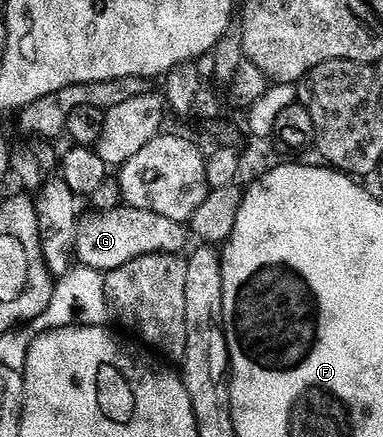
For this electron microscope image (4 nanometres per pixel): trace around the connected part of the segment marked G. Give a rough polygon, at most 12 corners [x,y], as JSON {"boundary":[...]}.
{"boundary":[[120,204],[77,223],[74,256],[105,274],[180,254],[185,225]]}

